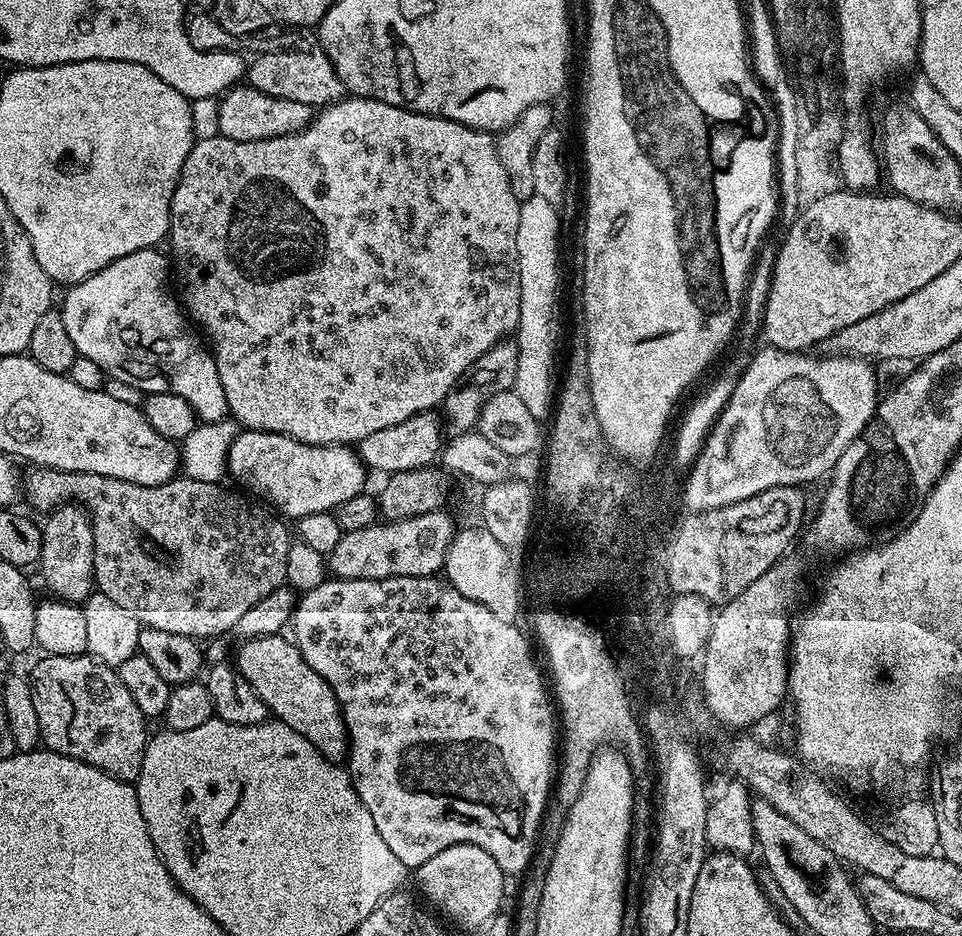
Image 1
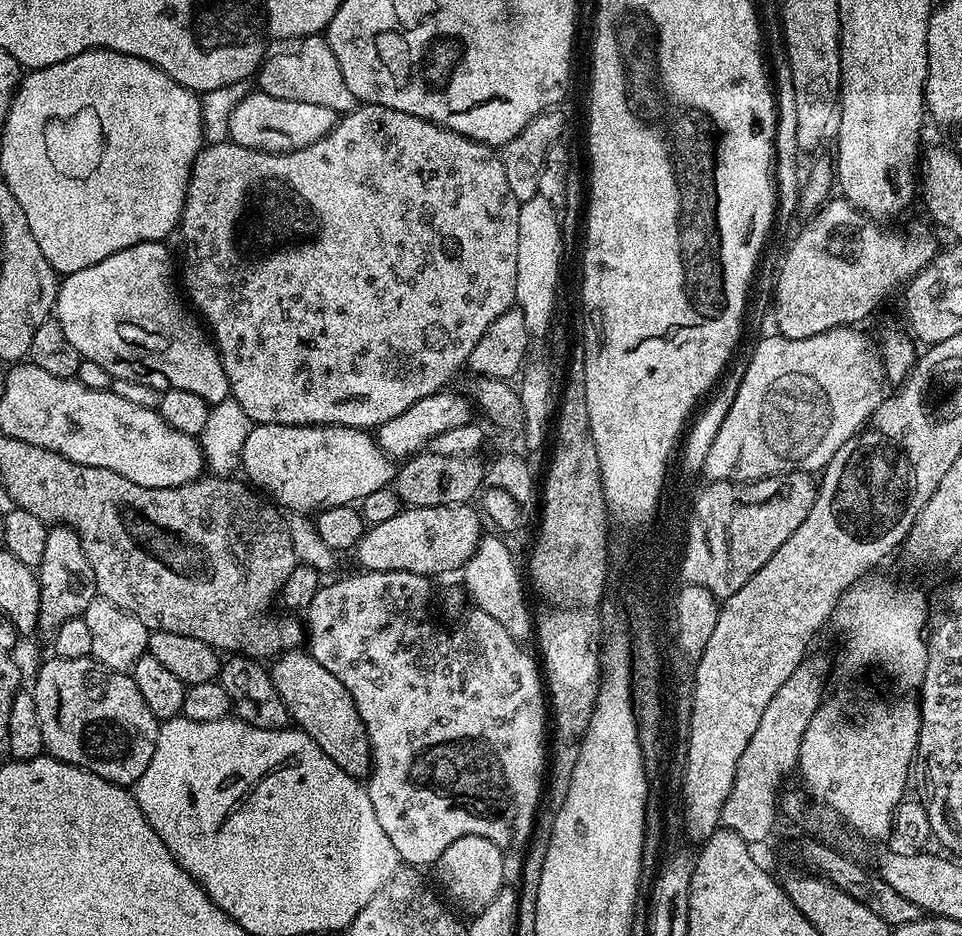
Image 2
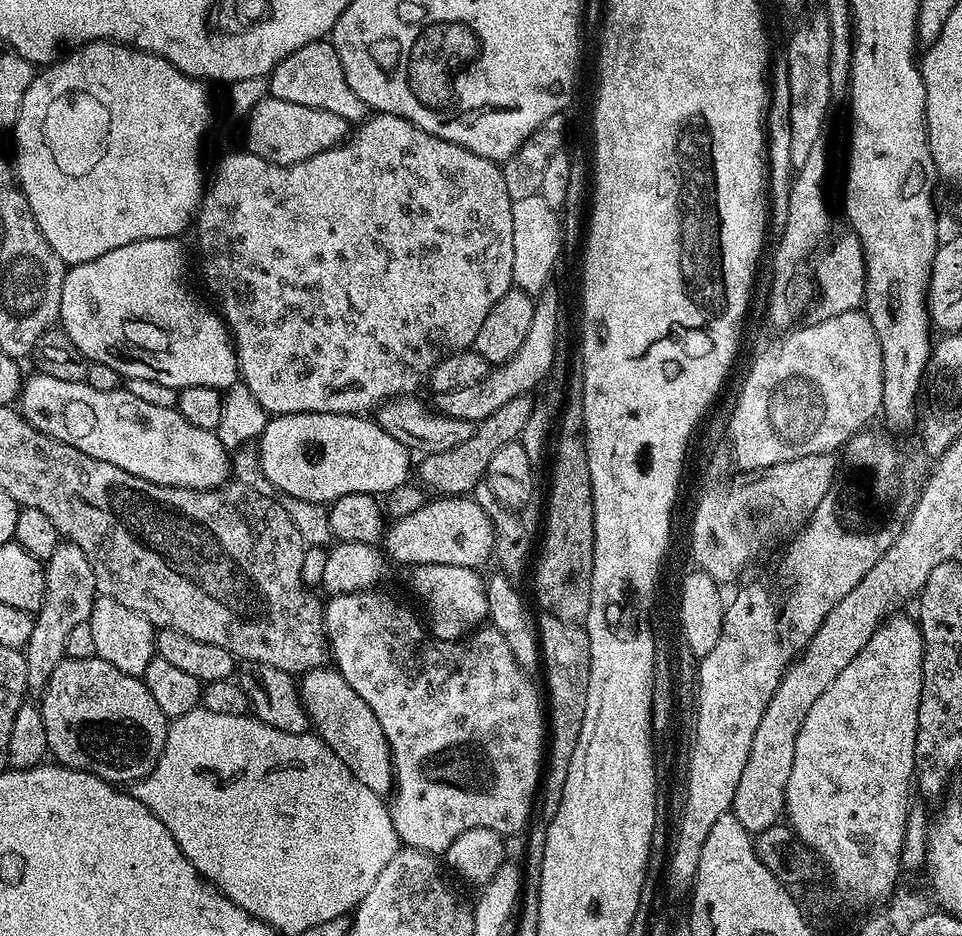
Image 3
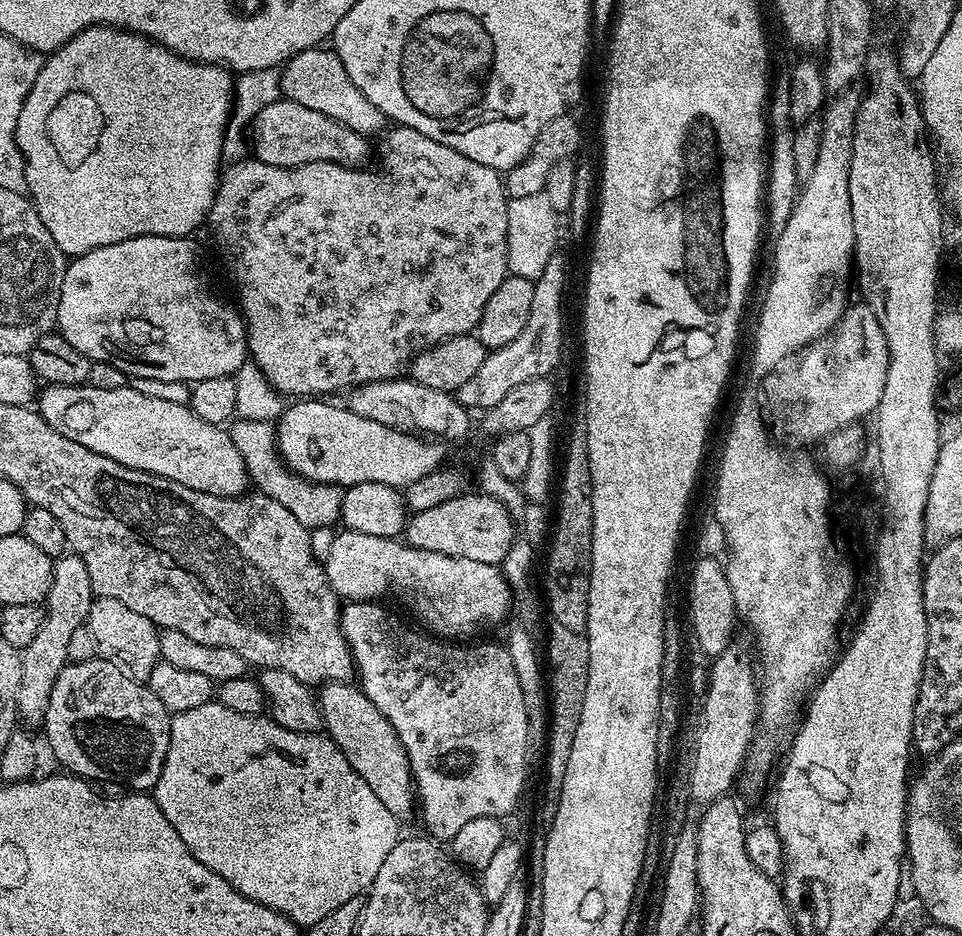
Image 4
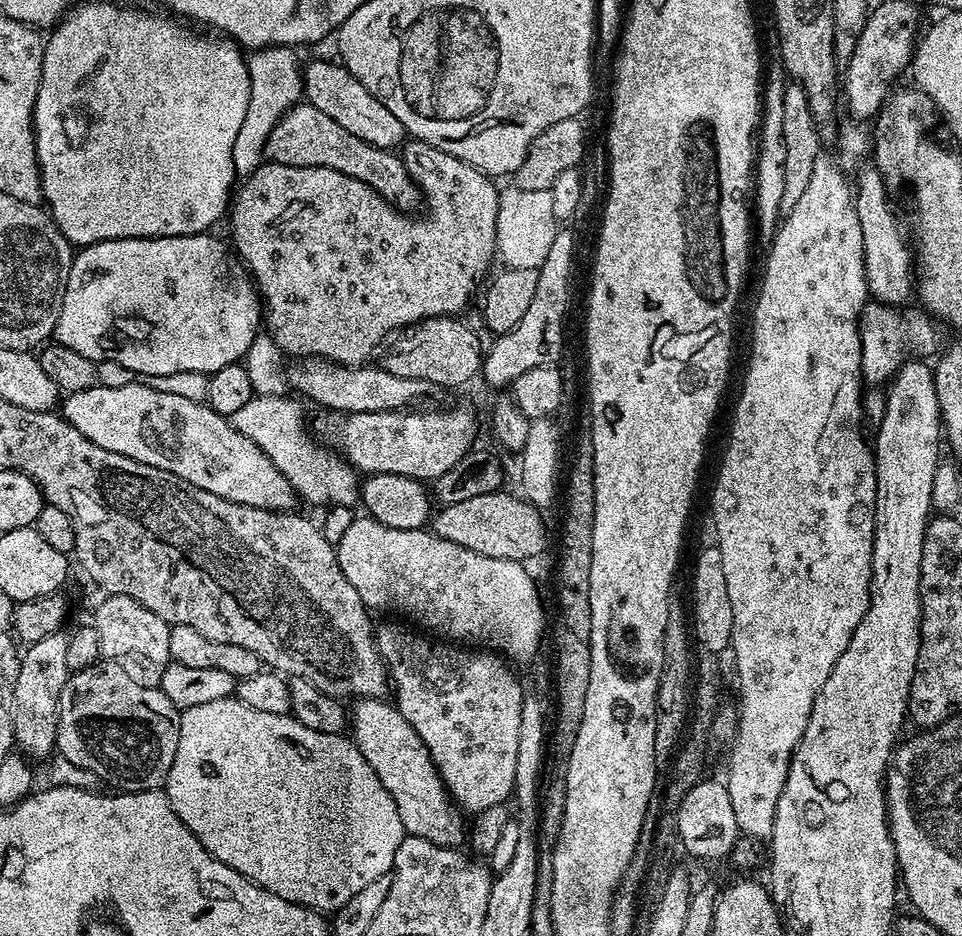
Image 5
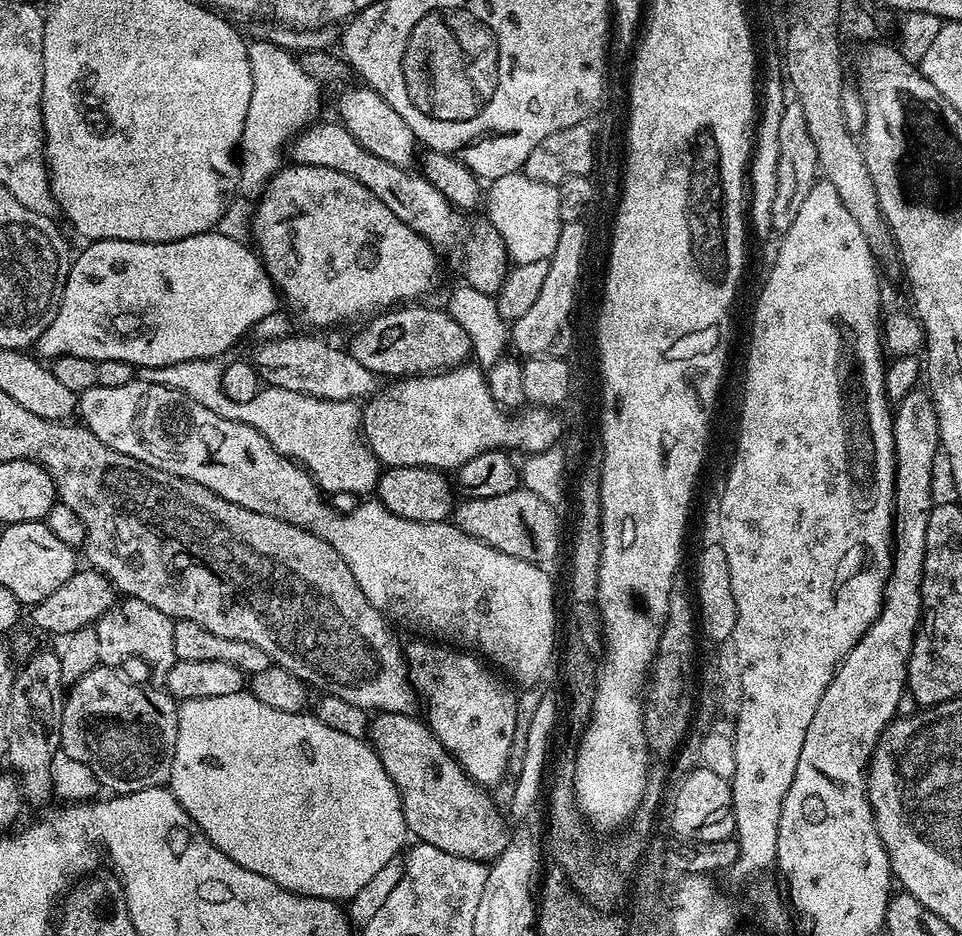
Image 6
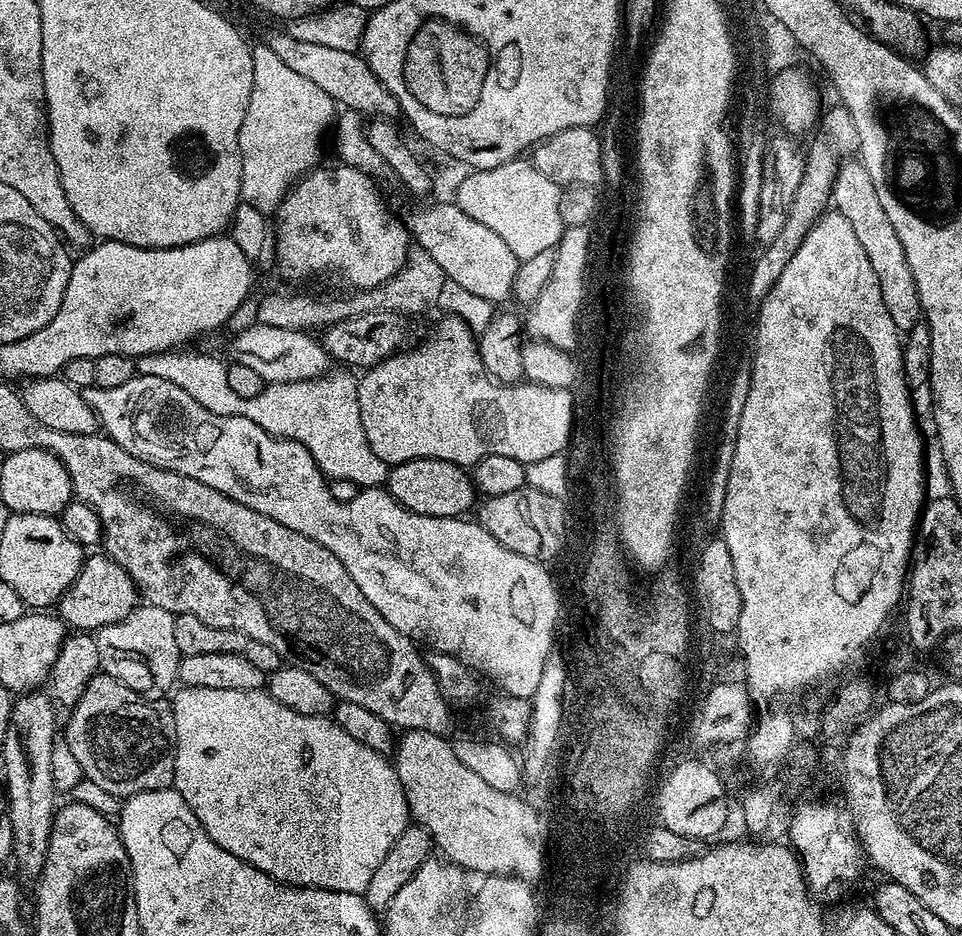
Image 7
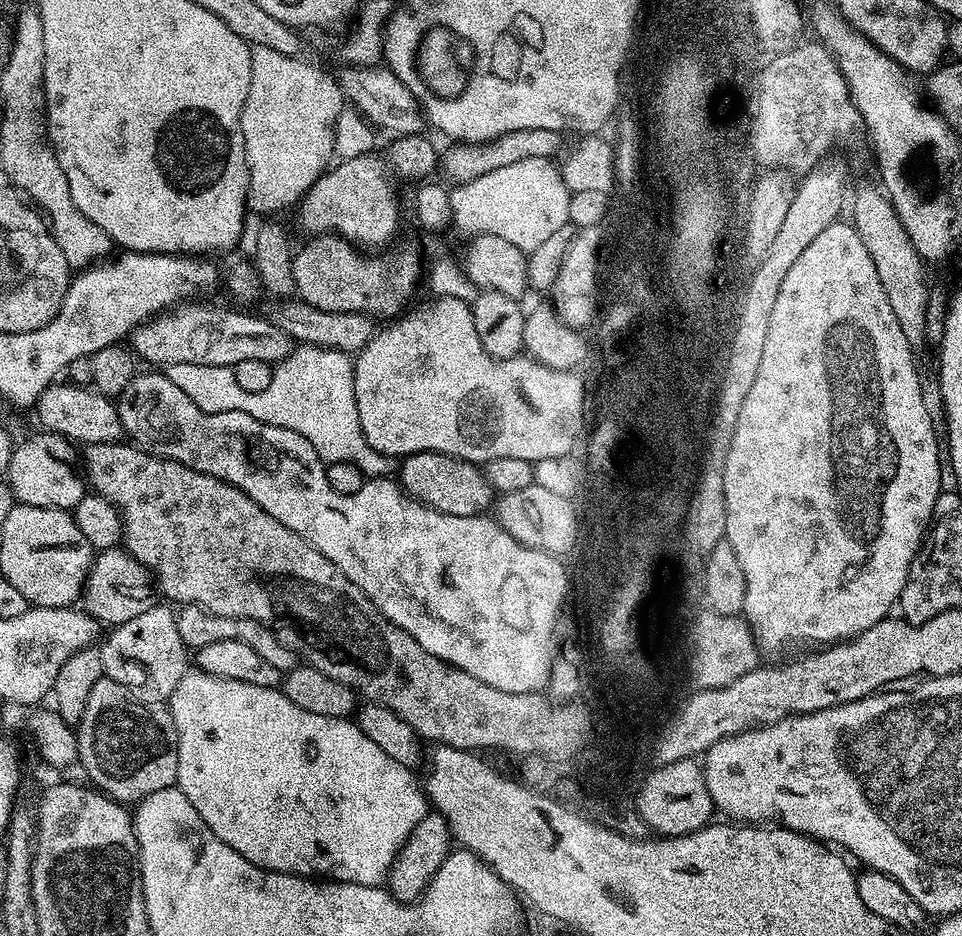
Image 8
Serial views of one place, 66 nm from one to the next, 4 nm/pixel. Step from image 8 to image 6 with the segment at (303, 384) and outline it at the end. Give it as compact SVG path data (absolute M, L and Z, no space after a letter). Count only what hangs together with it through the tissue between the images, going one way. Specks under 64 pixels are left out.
M187 360L174 362L174 366L141 368L138 379L154 382L154 386L170 386L170 390L182 390L186 398L202 402L222 418L242 422L258 430L283 456L288 456L304 467L320 488L321 493L331 494L349 491L364 498L375 489L380 480L382 465L368 449L362 435L362 408L354 400L323 400L294 390L282 390L271 386L261 387L260 393L250 402L230 402L222 390L220 374L222 364L215 360Z

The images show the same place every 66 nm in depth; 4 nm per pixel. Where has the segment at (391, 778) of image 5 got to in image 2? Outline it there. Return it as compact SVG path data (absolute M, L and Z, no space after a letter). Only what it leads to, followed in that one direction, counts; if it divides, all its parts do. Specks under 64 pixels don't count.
M286 650L273 664L276 665L270 668L270 679L272 685L276 687L276 693L279 694L286 706L291 723L306 733L311 740L318 742L322 754L326 754L331 760L338 762L338 766L342 766L342 770L346 770L346 774L357 778L367 777L372 766L372 747L368 741L362 718L358 714L358 706L346 690L346 686L342 686L342 682L338 682L338 678L334 678L334 674L330 674L330 670L326 670L326 666L313 660L311 655L304 650Z

